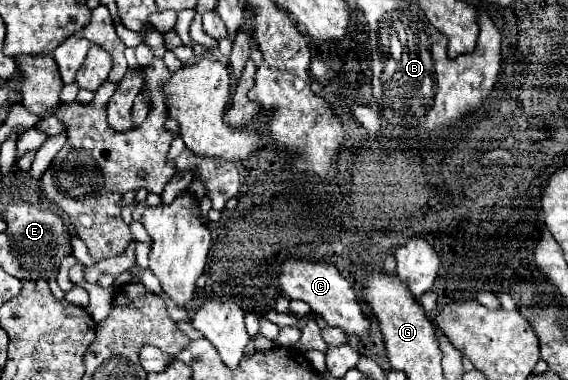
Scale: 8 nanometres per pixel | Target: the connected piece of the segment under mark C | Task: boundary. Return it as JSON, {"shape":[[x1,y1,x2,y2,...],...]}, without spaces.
{"shape":[[289,259,283,263,279,273,279,289,289,301,305,301,311,311,321,315,331,327,343,329,347,335,365,337,369,333,369,319,361,313,359,301,351,285,341,277,335,265,325,261,307,261,307,259]]}

